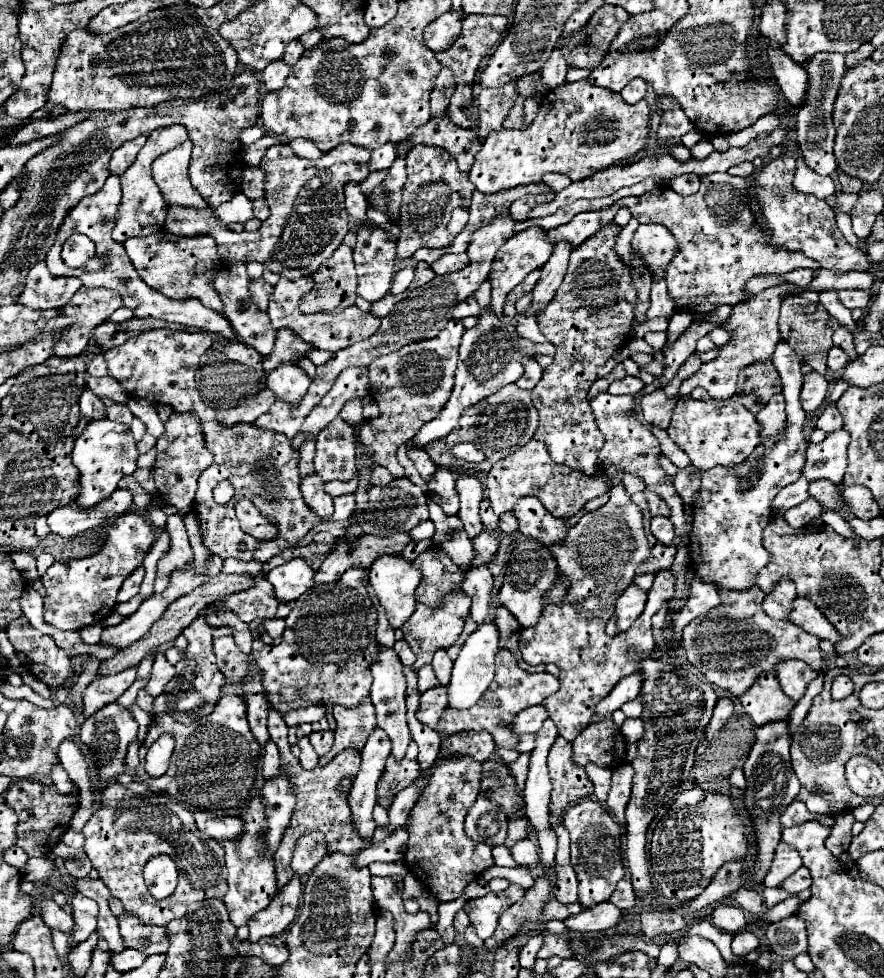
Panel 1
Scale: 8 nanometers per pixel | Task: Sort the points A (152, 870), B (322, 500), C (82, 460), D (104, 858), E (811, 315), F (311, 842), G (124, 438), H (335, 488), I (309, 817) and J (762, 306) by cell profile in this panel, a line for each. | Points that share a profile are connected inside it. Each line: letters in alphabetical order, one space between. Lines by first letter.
A
B
C G
D
E
F
H
I
J

